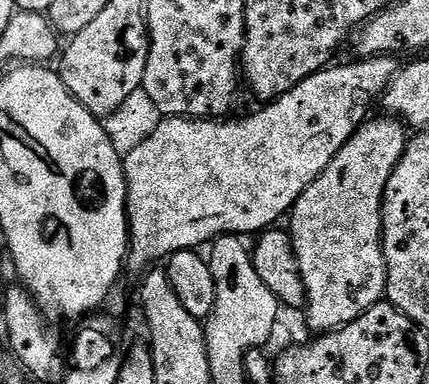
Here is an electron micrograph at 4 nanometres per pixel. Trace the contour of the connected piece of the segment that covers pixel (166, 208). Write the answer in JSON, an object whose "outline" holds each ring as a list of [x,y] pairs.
{"outline":[[[374,55],[370,59],[360,59],[356,63],[344,63],[341,67],[329,65],[323,71],[315,71],[310,77],[306,77],[294,89],[290,89],[286,94],[280,95],[271,100],[261,111],[256,111],[253,115],[248,115],[245,119],[240,119],[237,123],[224,123],[228,121],[209,121],[208,119],[186,119],[183,117],[164,117],[160,124],[133,152],[130,152],[122,159],[124,165],[124,176],[128,182],[128,252],[126,263],[129,268],[143,272],[155,259],[167,260],[168,256],[175,251],[191,251],[200,249],[200,246],[211,244],[220,238],[221,235],[234,235],[237,237],[255,236],[263,233],[276,223],[280,218],[287,216],[293,205],[298,201],[298,197],[305,191],[319,175],[321,175],[334,161],[338,149],[350,141],[350,137],[359,129],[361,123],[369,118],[368,110],[372,107],[372,102],[379,100],[384,94],[384,90],[390,85],[390,81],[396,76],[398,63],[391,55]]]}

